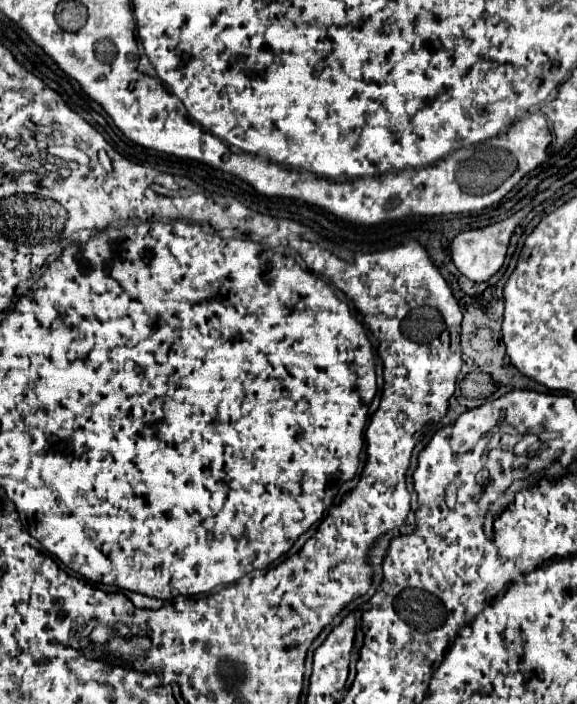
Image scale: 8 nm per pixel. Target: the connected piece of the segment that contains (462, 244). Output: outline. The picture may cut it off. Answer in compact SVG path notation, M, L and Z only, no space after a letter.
M517 213L505 221L499 221L499 223L493 223L489 227L483 227L483 229L471 229L471 231L463 231L459 233L453 243L451 243L451 257L453 257L453 263L455 267L471 281L475 283L485 283L489 281L505 263L505 255L507 255L507 249L509 249L509 241L511 241L511 235L515 231L515 227L519 225L519 221L523 219L523 213Z

